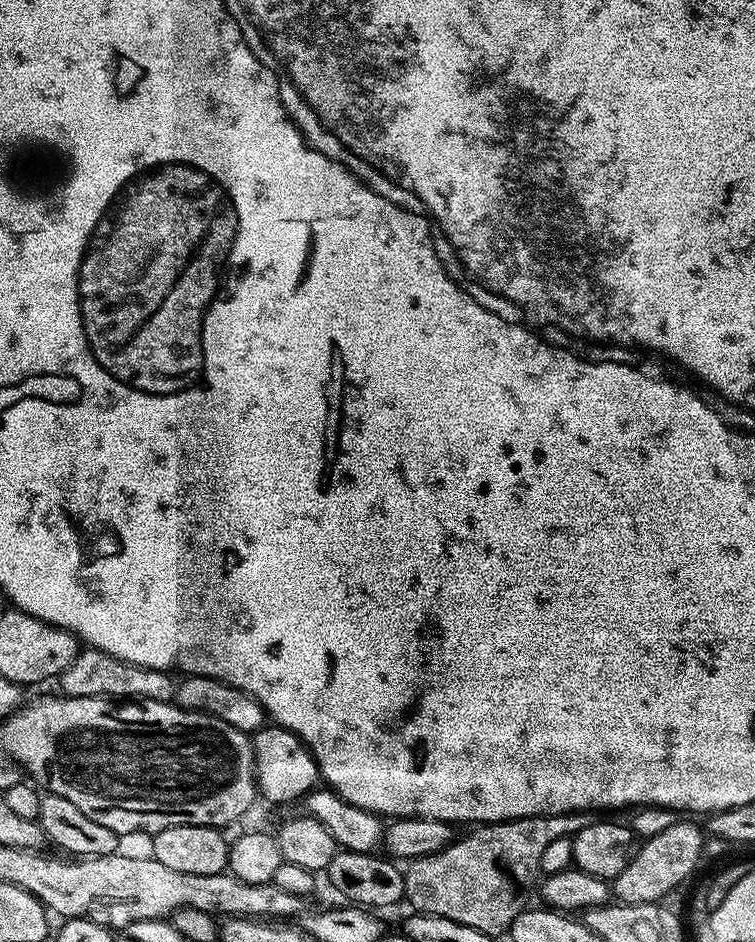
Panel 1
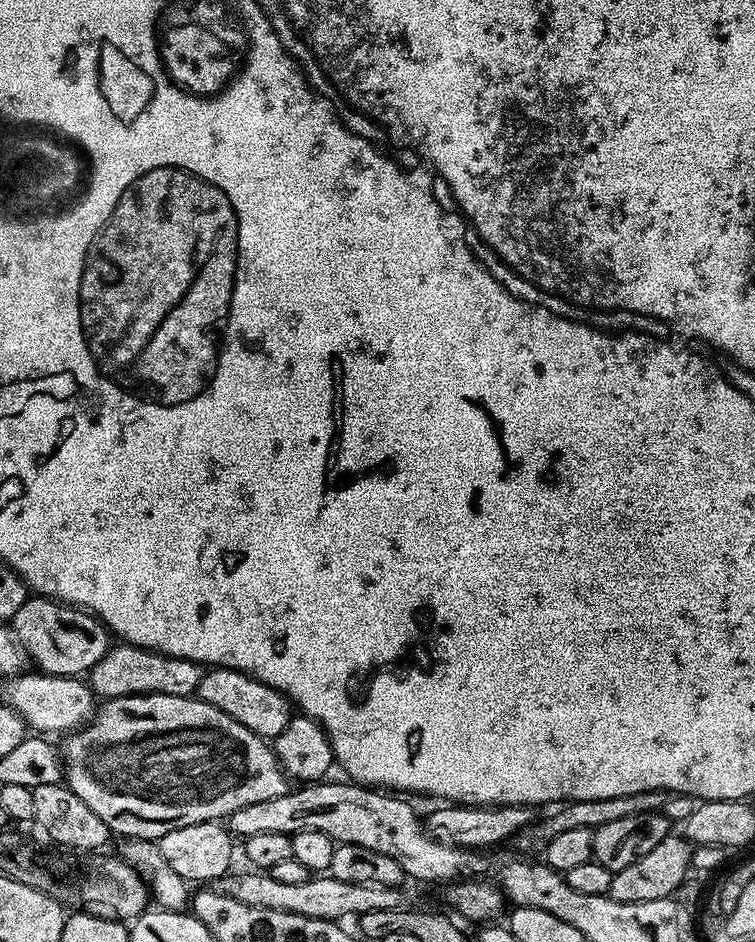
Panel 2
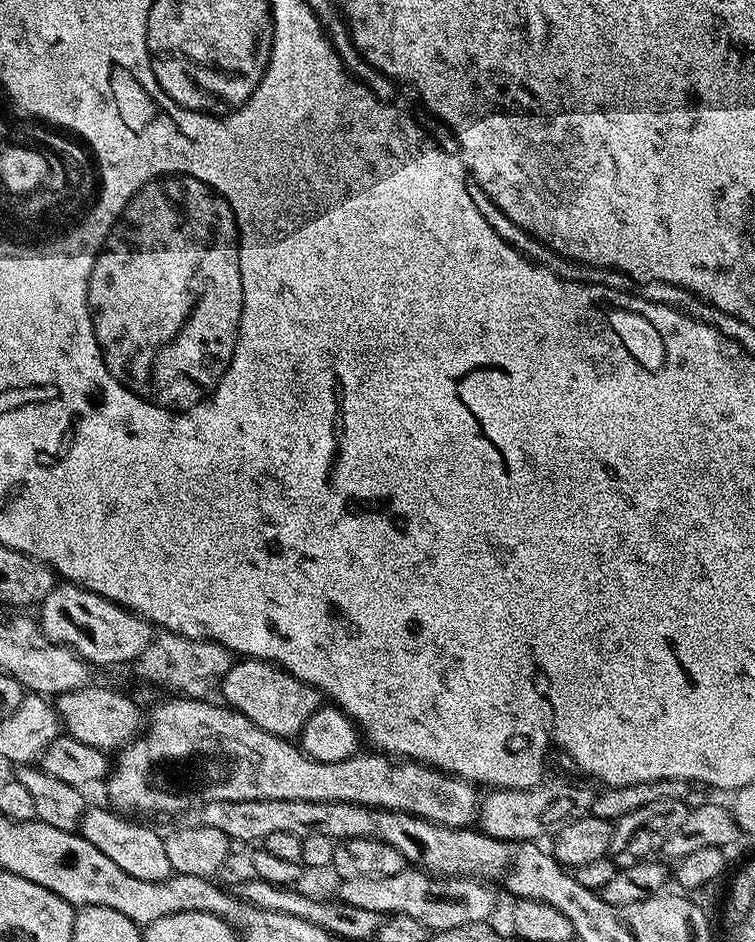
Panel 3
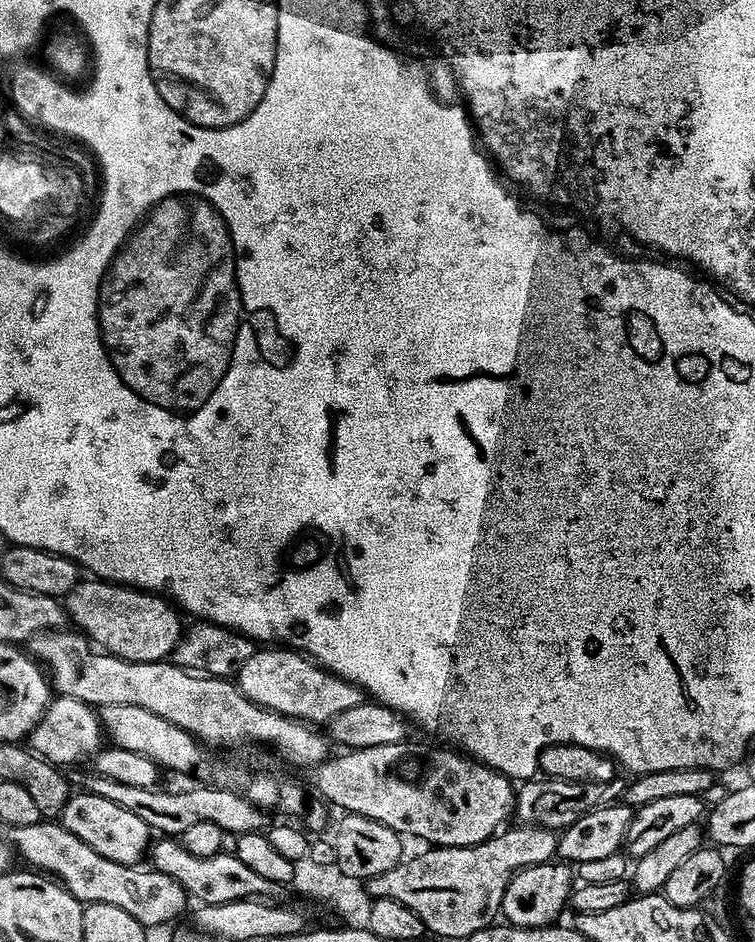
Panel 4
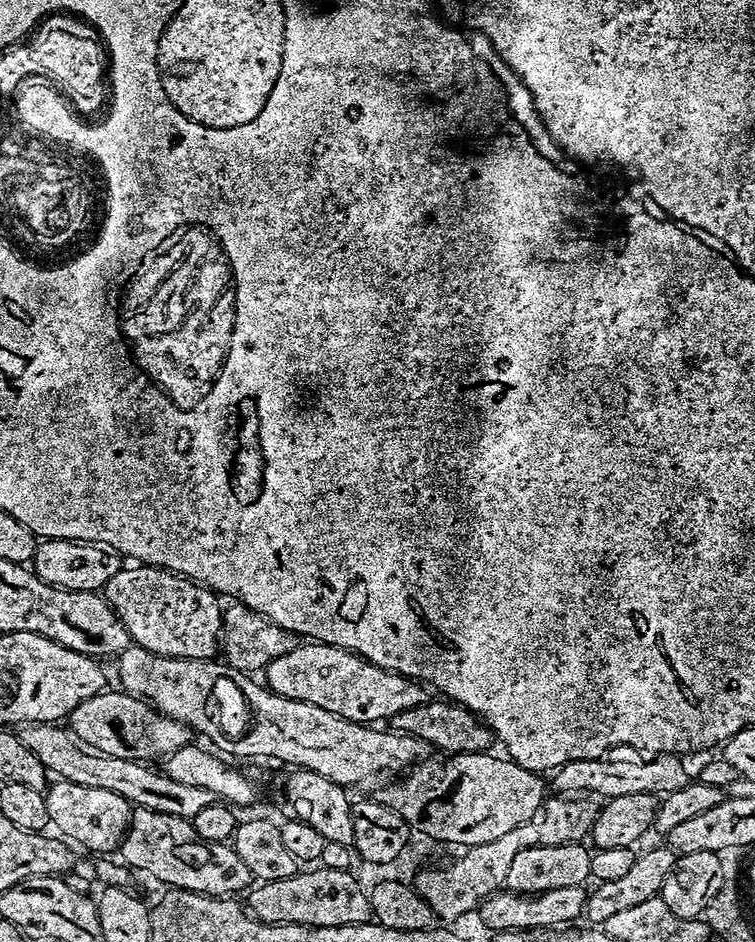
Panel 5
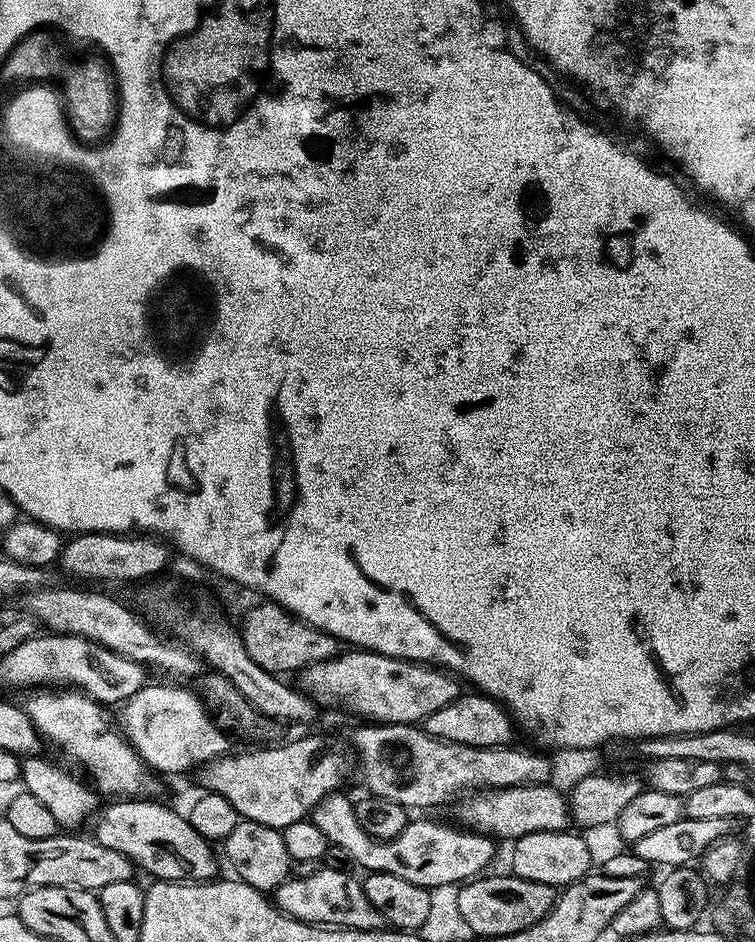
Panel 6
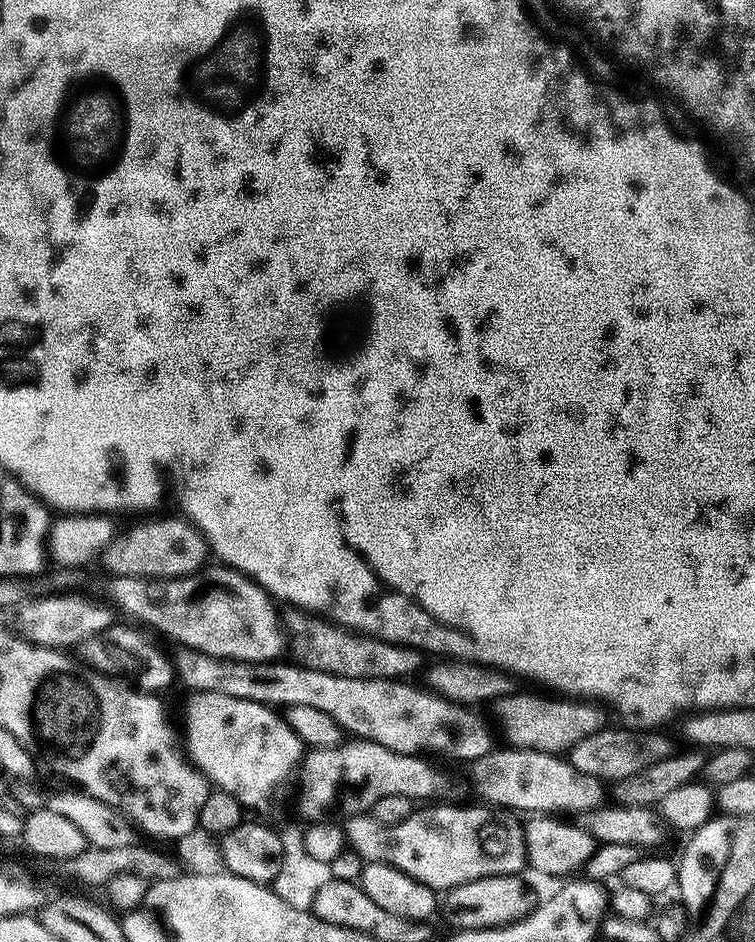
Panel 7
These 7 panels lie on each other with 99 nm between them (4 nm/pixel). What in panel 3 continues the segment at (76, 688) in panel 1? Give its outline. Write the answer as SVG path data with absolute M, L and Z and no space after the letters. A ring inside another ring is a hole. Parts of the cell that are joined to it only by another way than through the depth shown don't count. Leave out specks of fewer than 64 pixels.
M161 631L153 637L150 646L135 660L134 669L140 680L169 688L169 693L184 698L204 698L208 691L219 689L222 678L232 669L234 653L213 640L195 640L173 632Z

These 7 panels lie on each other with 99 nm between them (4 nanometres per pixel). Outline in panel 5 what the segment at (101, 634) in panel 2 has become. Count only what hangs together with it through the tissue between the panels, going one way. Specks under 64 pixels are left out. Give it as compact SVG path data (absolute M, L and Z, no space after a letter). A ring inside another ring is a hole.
M137 563L135 566L122 566L110 582L102 589L104 601L108 603L122 626L128 631L129 641L135 647L145 648L159 656L213 659L220 646L220 621L222 619L222 600L211 588L187 580L177 572L167 572L152 564Z

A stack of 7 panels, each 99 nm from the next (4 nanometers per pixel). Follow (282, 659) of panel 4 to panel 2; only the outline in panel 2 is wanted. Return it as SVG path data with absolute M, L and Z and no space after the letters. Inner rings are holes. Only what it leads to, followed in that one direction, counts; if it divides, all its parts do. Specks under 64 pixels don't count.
M209 667L204 673L202 682L198 682L196 696L202 702L222 710L222 714L230 714L230 718L246 726L246 730L265 738L275 738L282 734L282 730L286 730L294 715L294 705L287 696L266 686L266 682L233 668Z

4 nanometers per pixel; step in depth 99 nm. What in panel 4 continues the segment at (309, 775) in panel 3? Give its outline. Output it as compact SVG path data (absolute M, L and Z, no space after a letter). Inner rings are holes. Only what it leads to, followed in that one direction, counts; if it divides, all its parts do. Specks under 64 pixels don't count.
M412 743L353 748L341 751L339 753L341 756L329 755L328 759L311 769L311 787L333 809L341 808L339 810L341 813L353 812L374 822L382 822L405 837L421 836L422 839L428 840L424 842L432 846L442 848L474 846L497 835L498 829L505 823L503 820L507 816L511 817L514 812L516 794L513 781L502 773L495 772L490 766L451 747L427 748L424 744Z

